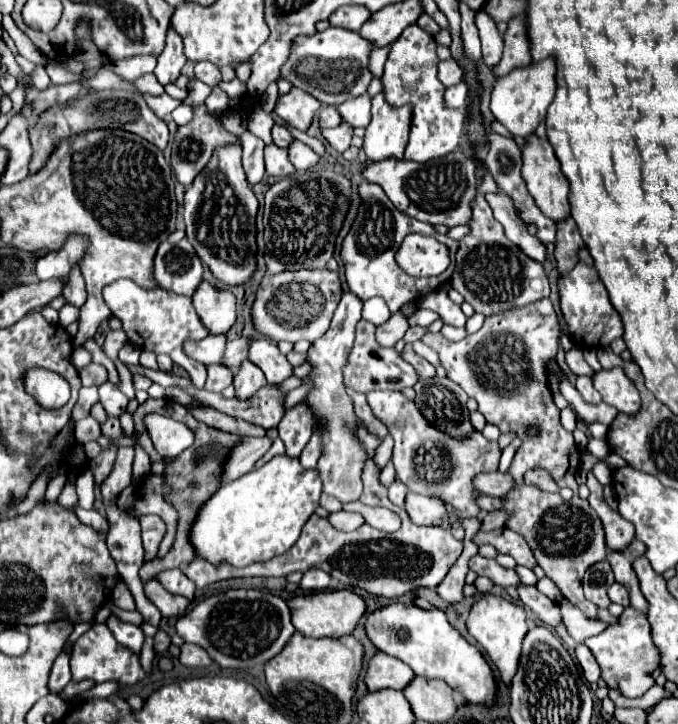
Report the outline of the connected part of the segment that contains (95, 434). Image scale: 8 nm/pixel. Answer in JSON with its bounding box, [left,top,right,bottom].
[75,416,101,444]

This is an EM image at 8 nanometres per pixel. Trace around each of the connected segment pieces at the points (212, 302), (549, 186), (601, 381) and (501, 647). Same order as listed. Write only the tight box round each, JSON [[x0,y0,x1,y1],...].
[[193,282,235,334],[521,134,569,222],[593,368,641,414],[467,594,529,686]]

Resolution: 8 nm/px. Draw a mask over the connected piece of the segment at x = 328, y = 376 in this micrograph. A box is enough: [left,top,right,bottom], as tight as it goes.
[307,292,365,502]

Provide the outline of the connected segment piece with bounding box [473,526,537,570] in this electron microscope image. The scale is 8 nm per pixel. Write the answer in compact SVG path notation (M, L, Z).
M505 526L505 528L491 530L491 532L479 530L479 532L473 536L473 542L475 542L477 546L481 546L481 544L491 544L491 546L495 546L495 550L497 550L499 554L509 554L509 556L513 556L519 566L525 566L525 568L531 568L531 570L537 566L537 562L535 562L535 558L533 558L533 552L531 552L531 548L527 546L525 538L523 538L521 534L517 534L515 530L507 528L507 526Z

